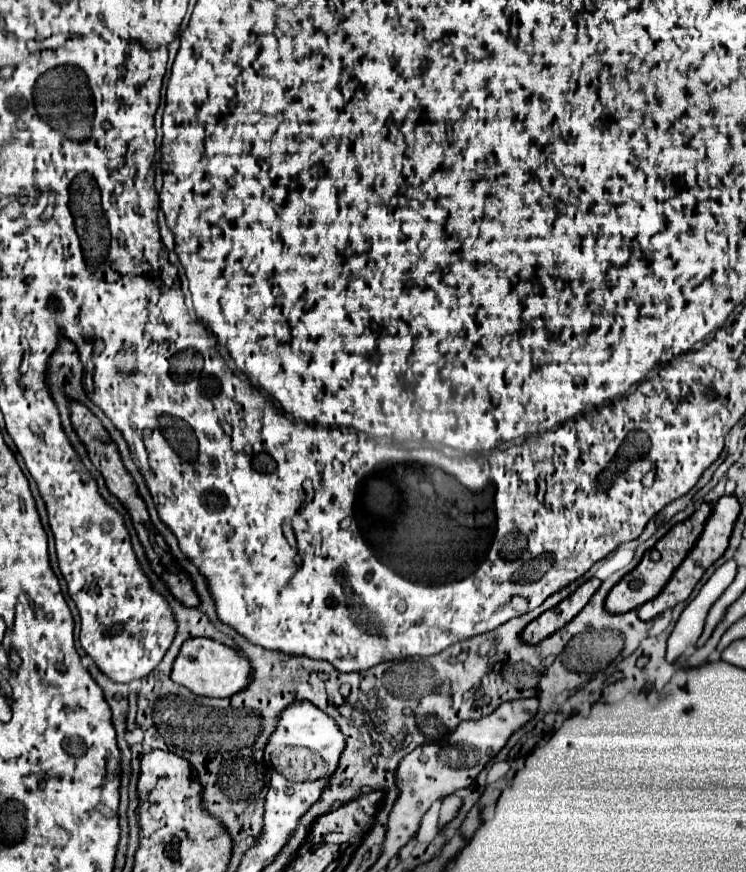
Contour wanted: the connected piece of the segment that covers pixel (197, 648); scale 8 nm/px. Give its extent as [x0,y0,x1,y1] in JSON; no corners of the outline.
[173,638,251,698]

